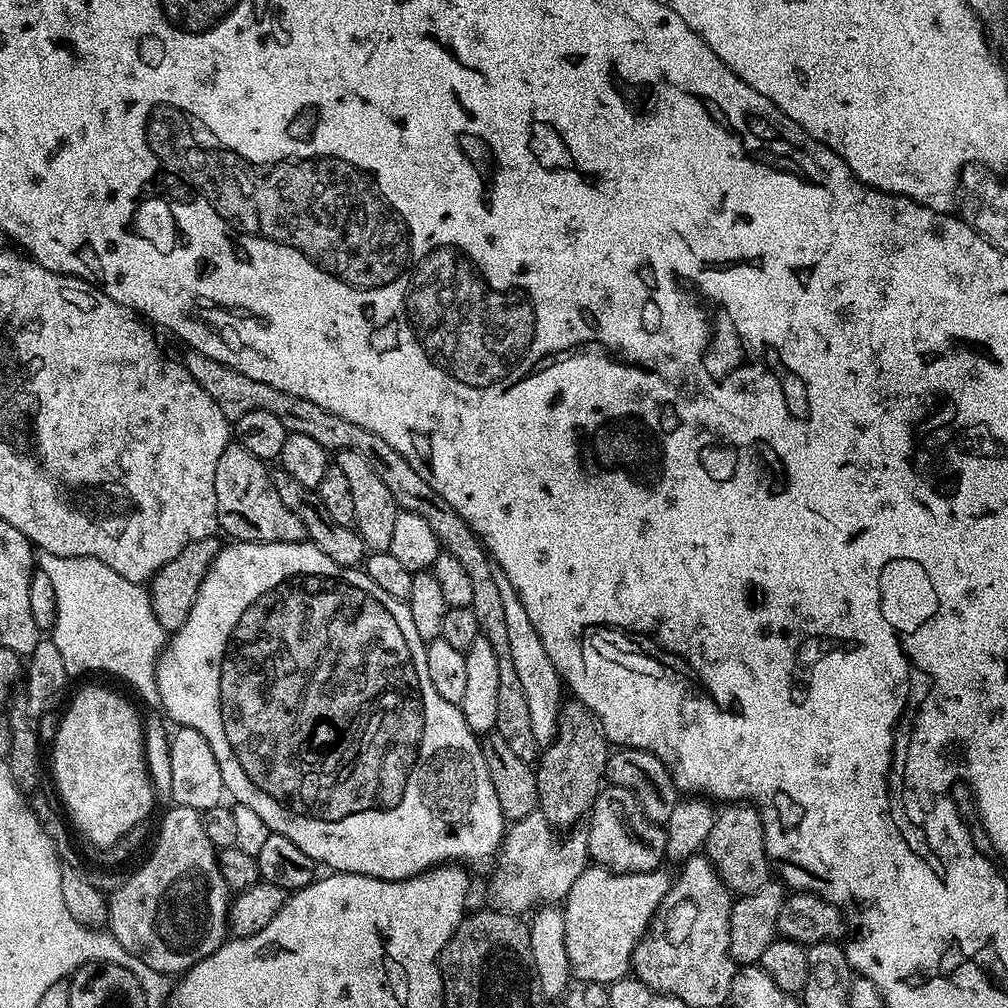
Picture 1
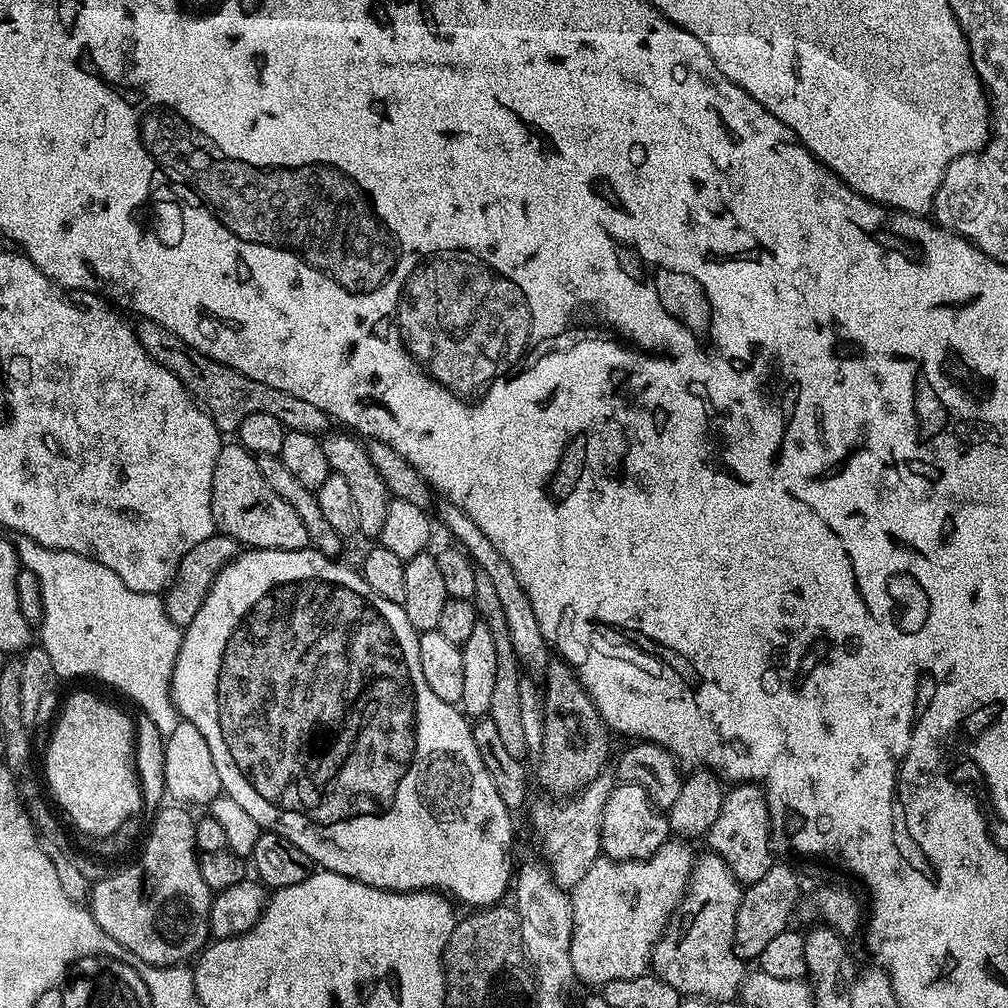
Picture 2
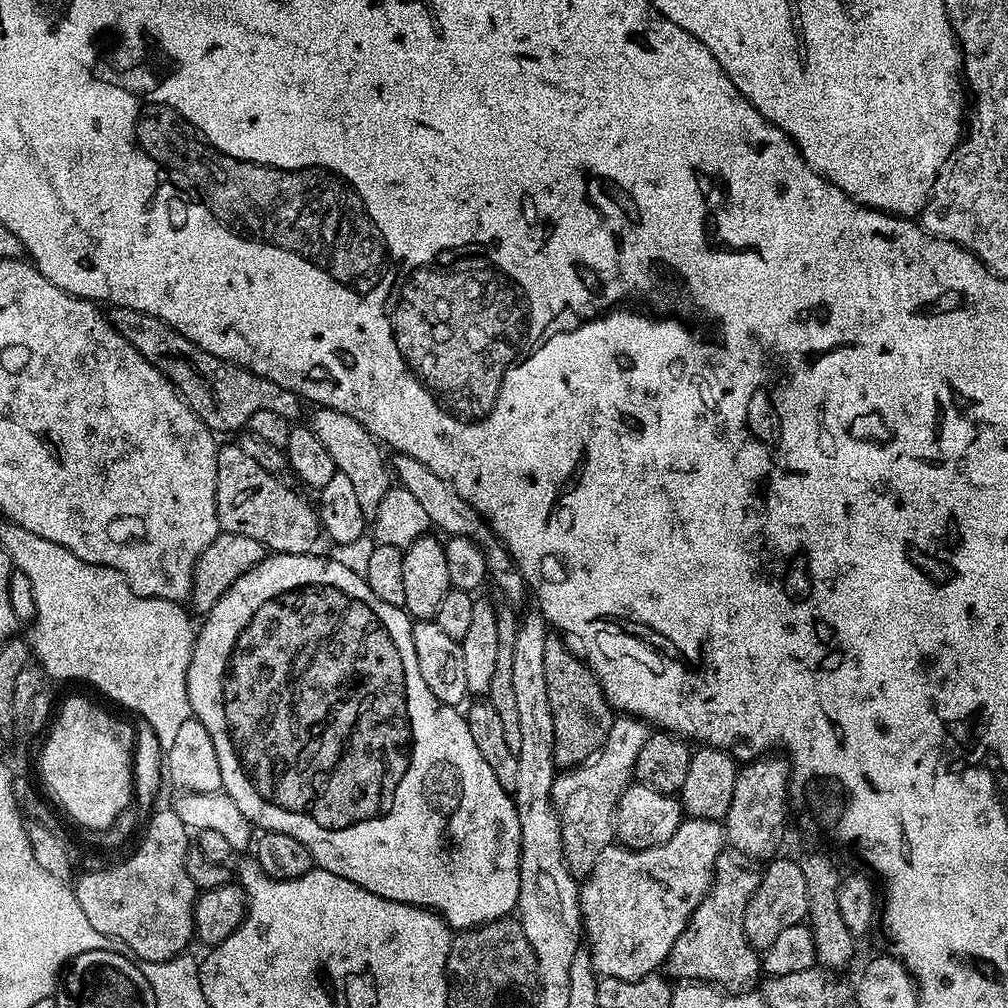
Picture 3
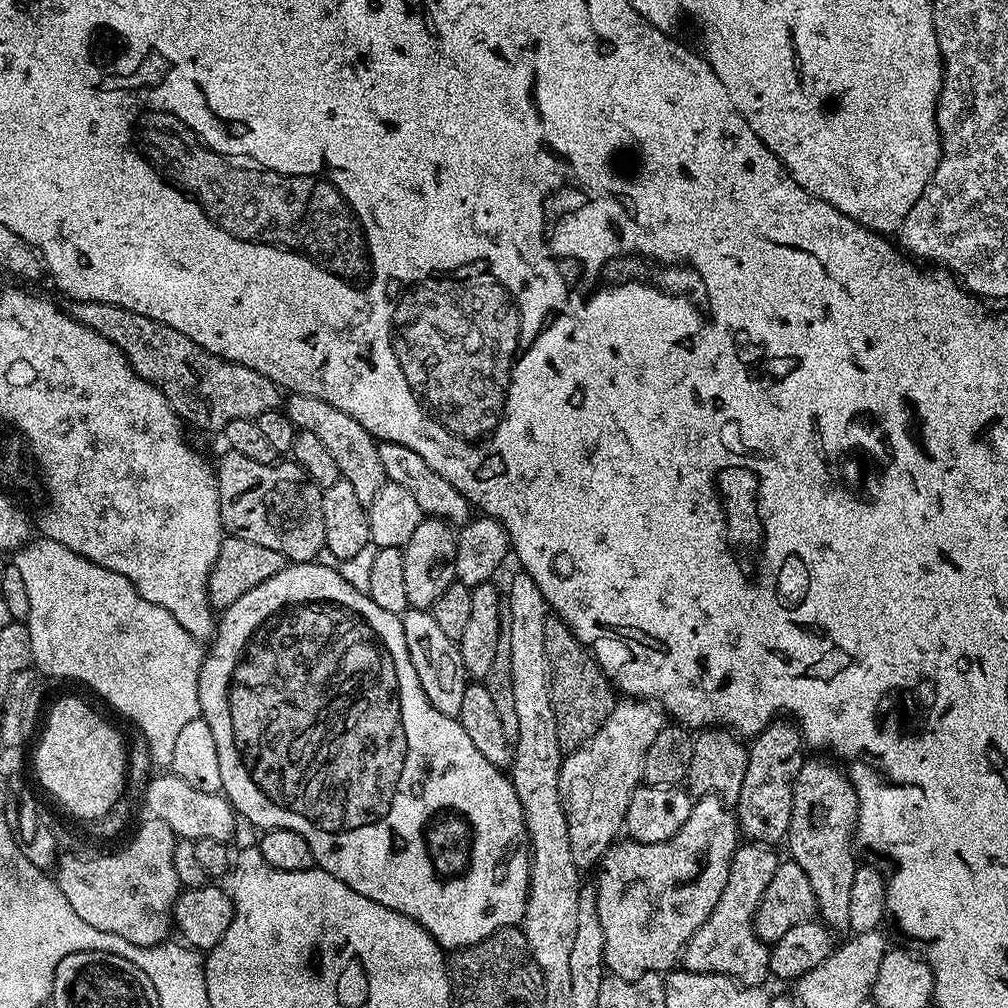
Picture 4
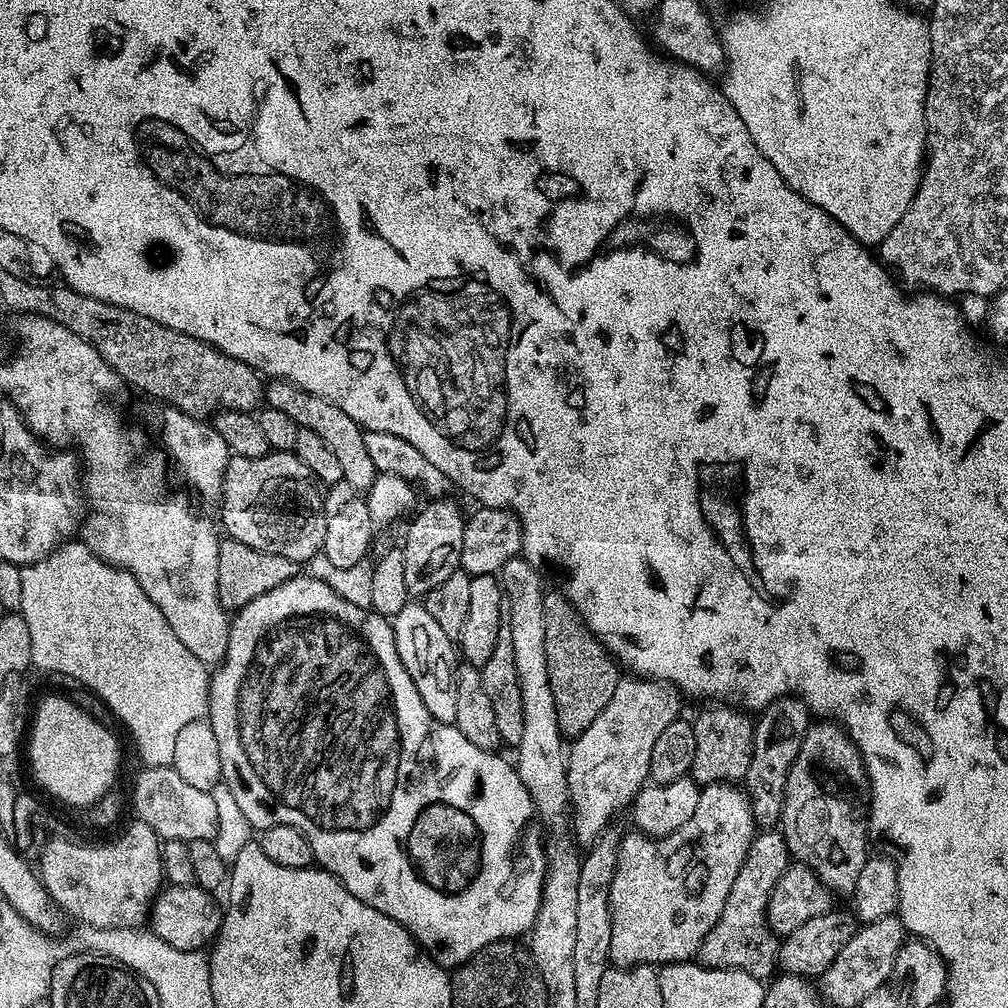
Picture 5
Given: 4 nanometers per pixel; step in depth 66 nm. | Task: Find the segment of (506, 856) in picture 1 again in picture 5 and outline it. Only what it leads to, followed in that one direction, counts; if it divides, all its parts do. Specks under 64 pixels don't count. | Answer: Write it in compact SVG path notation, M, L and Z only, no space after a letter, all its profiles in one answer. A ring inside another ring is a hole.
M635 674L625 675L618 682L618 686L614 690L610 702L606 702L606 706L602 710L602 714L598 714L598 718L594 718L594 722L590 722L590 726L586 726L586 730L582 735L575 737L571 741L570 747L567 749L568 753L568 798L570 801L570 828L574 833L574 839L577 845L591 846L595 844L597 838L604 832L609 831L612 819L619 814L620 811L625 811L628 805L631 805L635 800L636 795L640 792L645 784L649 783L650 777L648 771L650 770L650 754L654 750L654 742L658 742L658 737L665 732L666 726L670 726L670 722L681 719L682 712L680 712L680 700L682 701L681 693L677 692L675 686L671 682L662 680L649 680L641 678Z

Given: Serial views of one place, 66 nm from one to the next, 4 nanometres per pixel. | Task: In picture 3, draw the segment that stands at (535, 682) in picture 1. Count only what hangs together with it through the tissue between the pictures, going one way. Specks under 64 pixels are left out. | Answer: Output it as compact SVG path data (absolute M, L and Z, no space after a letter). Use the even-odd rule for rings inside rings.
M399 454L393 455L393 457L393 460L392 457L390 460L390 472L395 483L399 487L410 490L410 495L423 507L429 525L433 529L441 528L445 537L461 536L462 538L468 538L470 542L474 542L484 549L486 570L488 571L487 579L489 581L493 580L500 587L500 592L509 600L505 600L509 605L516 606L516 603L523 596L526 596L524 579L520 569L512 561L512 555L508 553L503 544L498 542L496 533L488 527L488 523L482 518L482 514L478 514L478 510L474 510L474 506L470 506L447 482L438 478L438 474L434 474L428 466L418 462L416 458Z

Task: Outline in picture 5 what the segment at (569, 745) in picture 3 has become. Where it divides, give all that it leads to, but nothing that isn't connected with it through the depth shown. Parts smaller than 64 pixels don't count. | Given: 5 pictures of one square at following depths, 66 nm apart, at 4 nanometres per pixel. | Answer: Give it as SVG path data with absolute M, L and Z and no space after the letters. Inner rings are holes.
M545 591L546 614L546 670L550 678L550 694L554 694L554 710L558 714L560 734L565 738L582 735L586 726L602 714L606 702L610 702L622 669L604 643L584 625L584 619L576 612L563 591Z

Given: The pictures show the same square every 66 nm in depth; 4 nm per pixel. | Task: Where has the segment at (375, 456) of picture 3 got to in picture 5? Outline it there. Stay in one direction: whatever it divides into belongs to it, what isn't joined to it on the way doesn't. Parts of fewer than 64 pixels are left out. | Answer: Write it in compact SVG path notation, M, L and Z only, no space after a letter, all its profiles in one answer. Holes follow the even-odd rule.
M275 378L267 381L262 400L267 407L283 410L289 418L294 418L298 427L314 430L314 434L318 434L318 438L322 438L322 442L326 442L326 446L330 446L331 452L338 458L339 464L342 465L343 480L350 482L350 486L354 486L359 492L367 493L368 488L376 481L378 473L373 460L370 459L370 453L366 451L365 429L356 424L354 418L346 414L346 410L338 410L334 402L302 390L289 380Z

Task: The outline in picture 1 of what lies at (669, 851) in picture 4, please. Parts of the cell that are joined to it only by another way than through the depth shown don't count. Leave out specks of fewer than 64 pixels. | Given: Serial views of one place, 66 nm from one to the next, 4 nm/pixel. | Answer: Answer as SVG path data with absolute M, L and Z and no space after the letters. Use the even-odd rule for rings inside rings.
M589 866L578 874L578 882L570 886L570 894L562 901L566 922L566 958L575 979L584 984L612 984L625 979L632 968L632 955L640 940L648 934L659 903L666 898L670 876L664 870L654 872L611 872L608 868Z

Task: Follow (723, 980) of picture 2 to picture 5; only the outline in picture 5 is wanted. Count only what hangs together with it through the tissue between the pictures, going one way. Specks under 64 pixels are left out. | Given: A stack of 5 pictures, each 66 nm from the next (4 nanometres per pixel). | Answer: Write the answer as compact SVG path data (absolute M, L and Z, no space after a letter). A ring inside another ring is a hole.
M761 831L746 854L742 870L738 870L738 878L734 878L734 886L720 920L702 942L699 963L706 968L740 968L763 981L777 971L780 940L768 925L768 899L789 863L790 853L783 831Z

